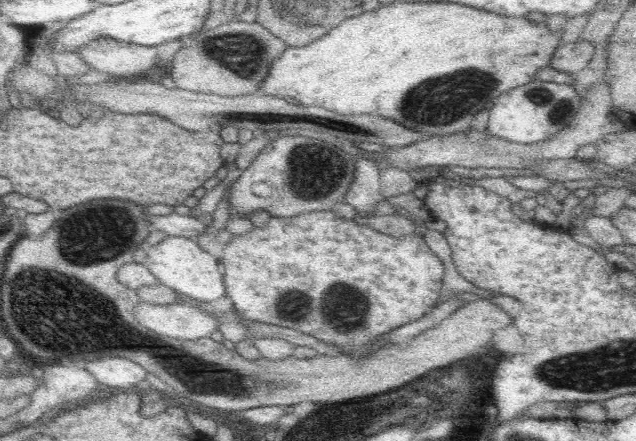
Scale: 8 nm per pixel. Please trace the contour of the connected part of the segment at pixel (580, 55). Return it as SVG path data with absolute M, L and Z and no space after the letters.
M579 40L572 44L561 43L561 46L555 50L549 67L574 75L584 70L587 64L591 62L595 47L593 43L585 43Z

